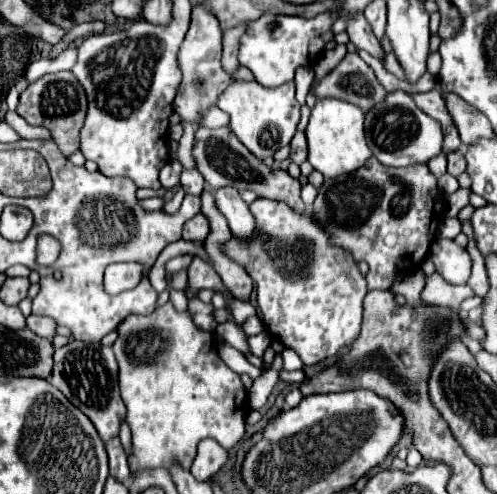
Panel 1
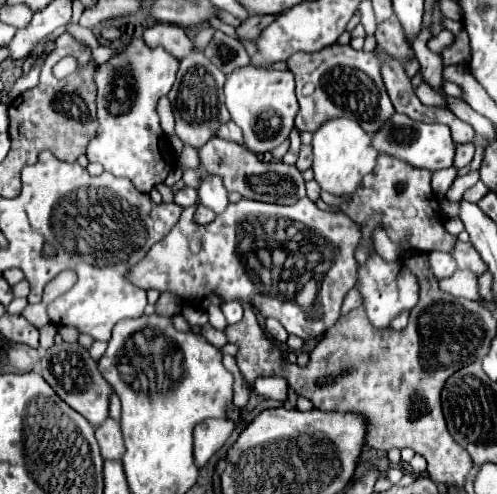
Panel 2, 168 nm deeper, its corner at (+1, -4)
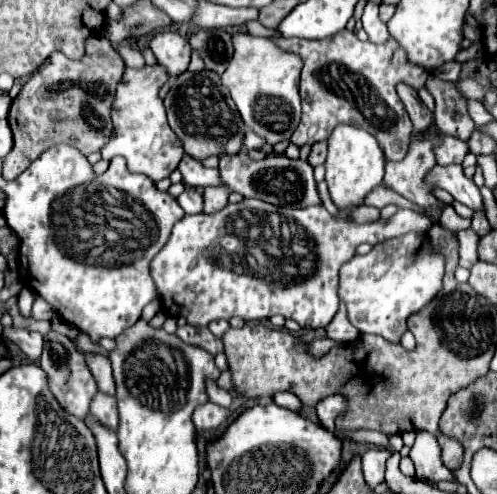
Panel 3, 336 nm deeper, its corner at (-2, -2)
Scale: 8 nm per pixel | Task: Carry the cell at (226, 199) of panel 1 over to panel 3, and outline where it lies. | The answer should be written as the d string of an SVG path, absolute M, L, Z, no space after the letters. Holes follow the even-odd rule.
M184 155L178 169L184 175L184 183L190 187L210 187L220 183L218 169L208 169L200 161L192 159L190 155Z

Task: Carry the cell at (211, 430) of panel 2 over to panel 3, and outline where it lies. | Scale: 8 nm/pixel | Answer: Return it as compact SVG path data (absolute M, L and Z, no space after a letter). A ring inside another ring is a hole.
M208 401L200 407L196 407L192 421L194 421L196 429L218 429L226 421L226 417L228 417L228 409Z

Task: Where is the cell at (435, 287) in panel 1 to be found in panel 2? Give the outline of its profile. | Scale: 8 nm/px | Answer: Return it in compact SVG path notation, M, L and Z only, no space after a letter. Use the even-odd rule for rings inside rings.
M455 271L453 277L441 279L439 285L441 285L441 289L445 289L445 293L449 293L453 297L465 297L471 301L479 299L477 275L473 275L471 271Z

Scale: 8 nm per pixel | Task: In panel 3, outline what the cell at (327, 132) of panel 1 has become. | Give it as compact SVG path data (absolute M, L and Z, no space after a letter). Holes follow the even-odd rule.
M338 125L328 137L328 159L326 159L326 185L334 205L344 211L348 207L358 207L364 203L366 195L378 187L384 179L384 153L376 139L358 127Z

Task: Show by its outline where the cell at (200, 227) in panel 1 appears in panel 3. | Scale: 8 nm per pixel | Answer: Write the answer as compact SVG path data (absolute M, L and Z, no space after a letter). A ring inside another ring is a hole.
M224 183L220 187L208 187L204 191L204 213L216 213L224 209L228 205L228 195L230 189L224 187Z

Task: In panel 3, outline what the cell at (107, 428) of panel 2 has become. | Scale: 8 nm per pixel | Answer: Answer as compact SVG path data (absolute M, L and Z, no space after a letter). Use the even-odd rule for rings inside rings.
M98 391L96 399L92 399L90 413L110 429L118 427L118 409L116 409L116 399L112 395Z

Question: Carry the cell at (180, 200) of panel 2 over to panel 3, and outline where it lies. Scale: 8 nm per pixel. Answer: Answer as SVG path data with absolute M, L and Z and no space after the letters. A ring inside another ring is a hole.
M188 187L180 197L178 197L178 201L180 201L180 205L182 205L182 209L186 211L186 213L200 213L202 211L202 195L196 191L196 189L192 189L192 187Z

